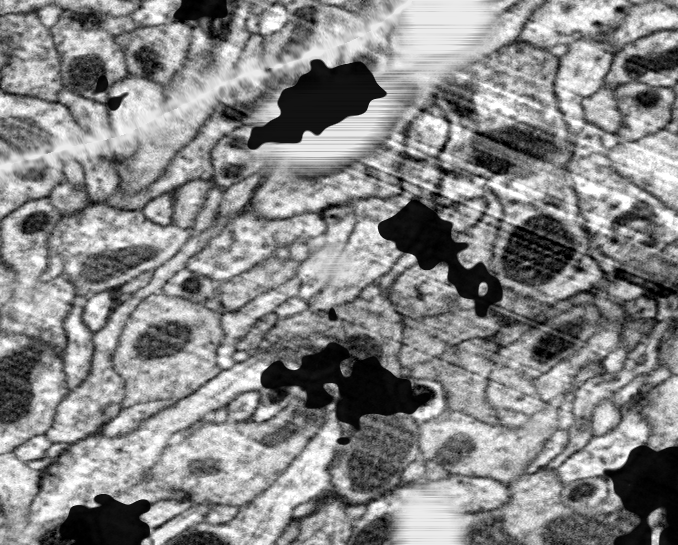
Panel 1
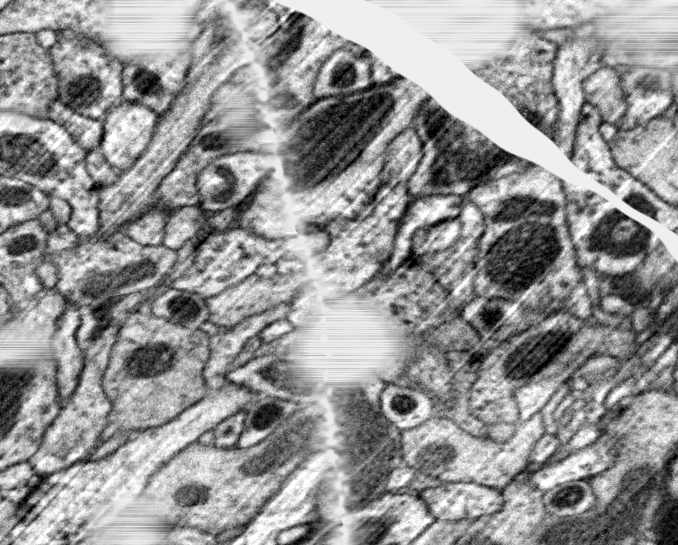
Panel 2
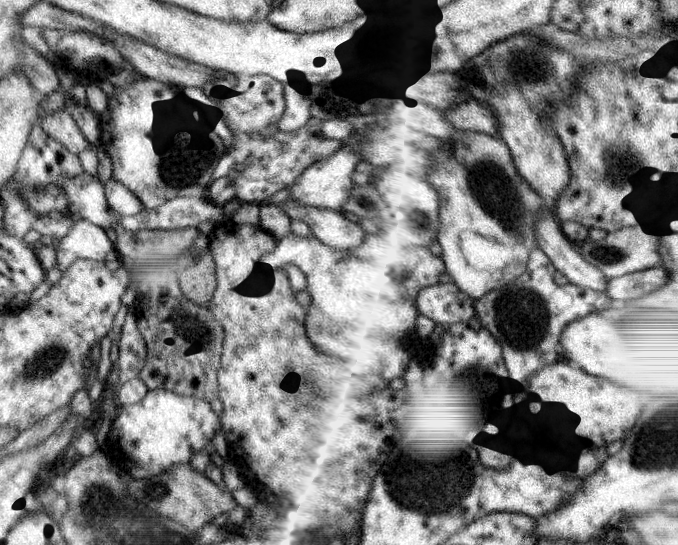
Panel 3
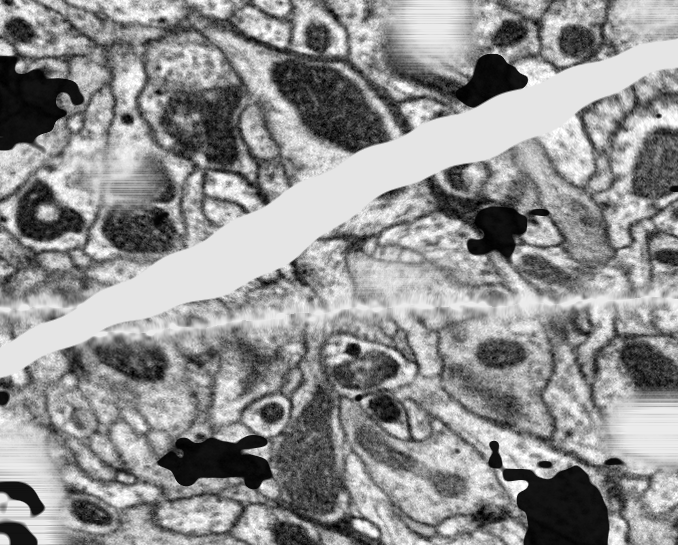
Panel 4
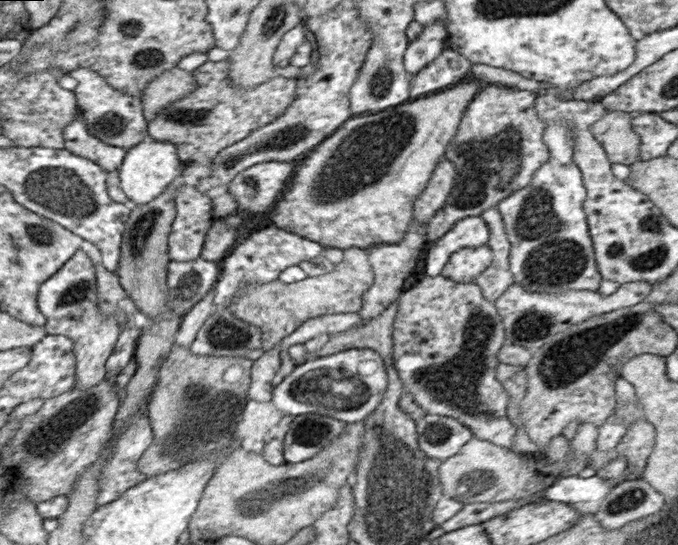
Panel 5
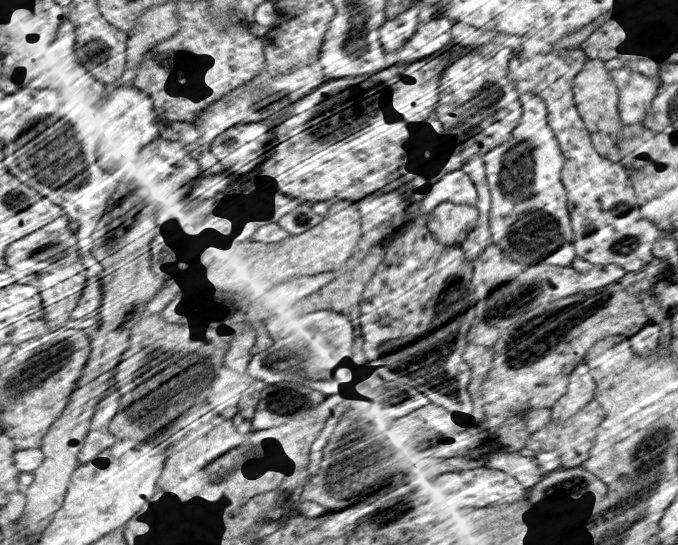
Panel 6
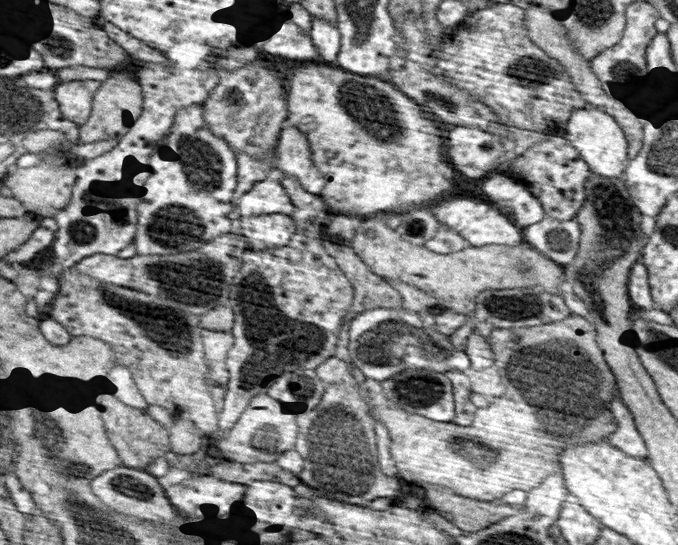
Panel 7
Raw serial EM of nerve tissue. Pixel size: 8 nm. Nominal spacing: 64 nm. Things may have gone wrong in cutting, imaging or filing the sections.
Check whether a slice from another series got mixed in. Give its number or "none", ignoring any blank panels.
3

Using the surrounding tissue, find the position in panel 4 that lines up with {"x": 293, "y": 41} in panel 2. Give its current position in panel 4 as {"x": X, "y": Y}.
{"x": 369, "y": 4}

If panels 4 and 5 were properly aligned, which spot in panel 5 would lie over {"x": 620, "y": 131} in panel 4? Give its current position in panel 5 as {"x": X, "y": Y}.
{"x": 92, "y": 164}

